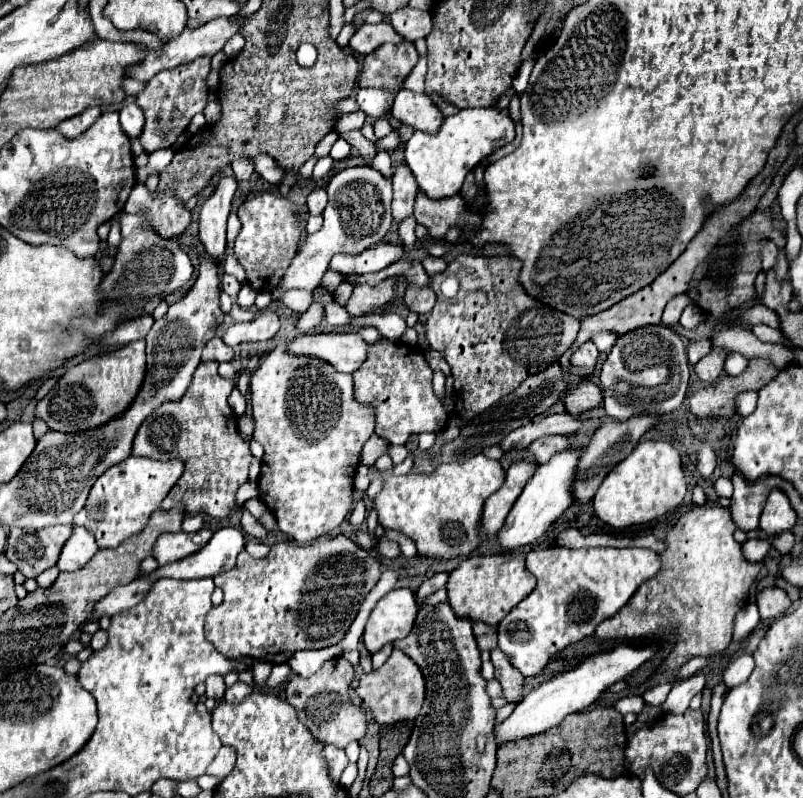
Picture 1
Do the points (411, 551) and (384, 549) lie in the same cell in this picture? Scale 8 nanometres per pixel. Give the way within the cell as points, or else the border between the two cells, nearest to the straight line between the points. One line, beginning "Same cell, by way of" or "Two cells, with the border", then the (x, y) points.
Two cells, with the border (381, 537), (384, 538), (384, 540), (393, 540), (399, 543), (402, 555)

